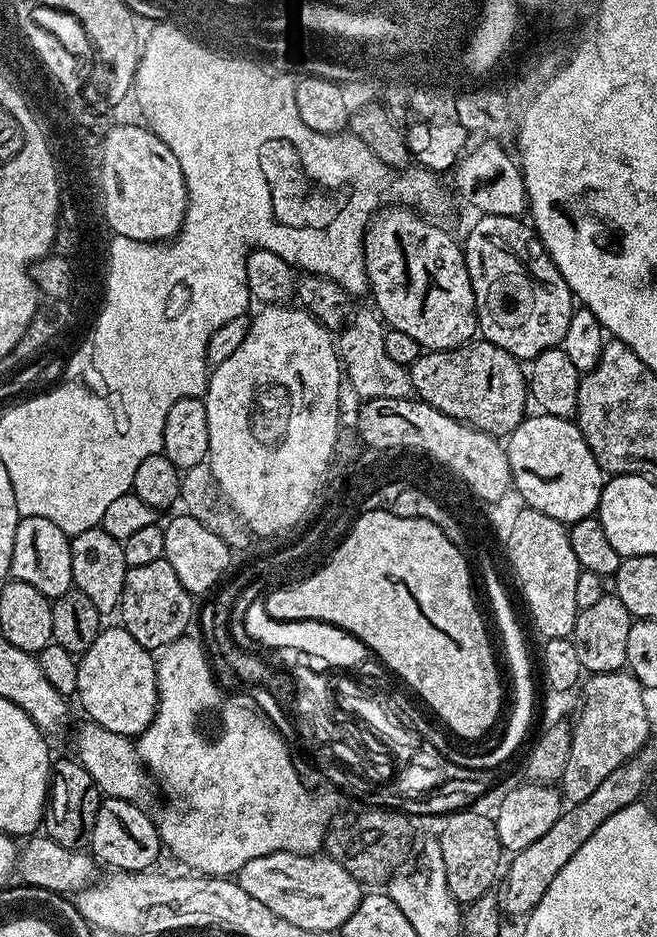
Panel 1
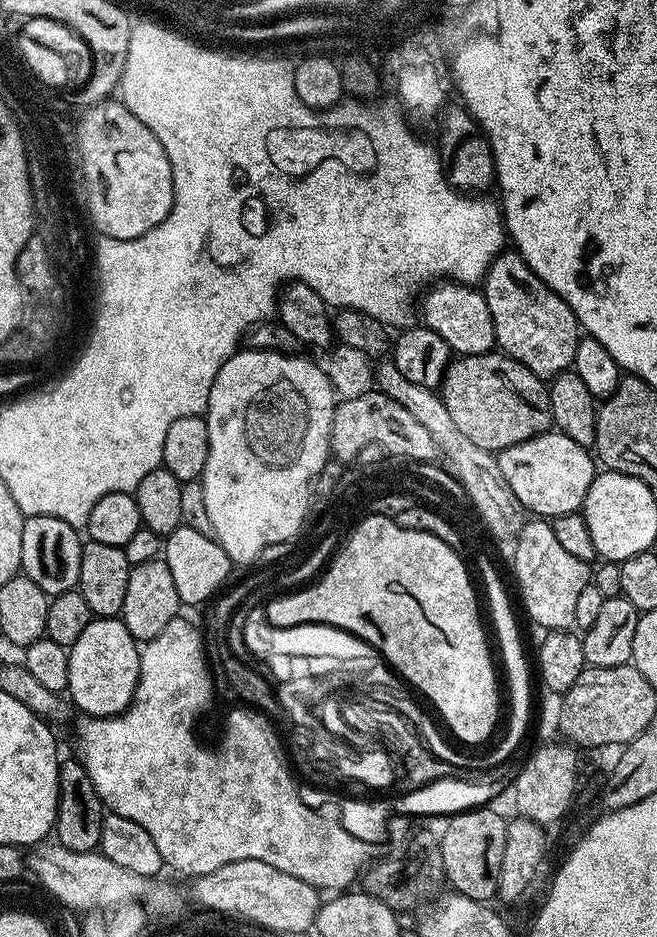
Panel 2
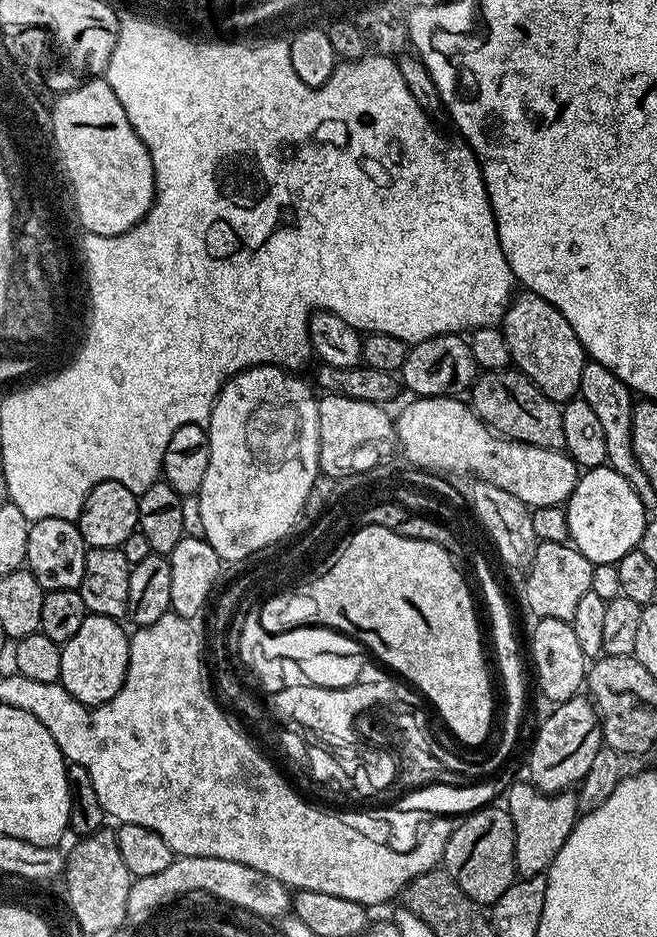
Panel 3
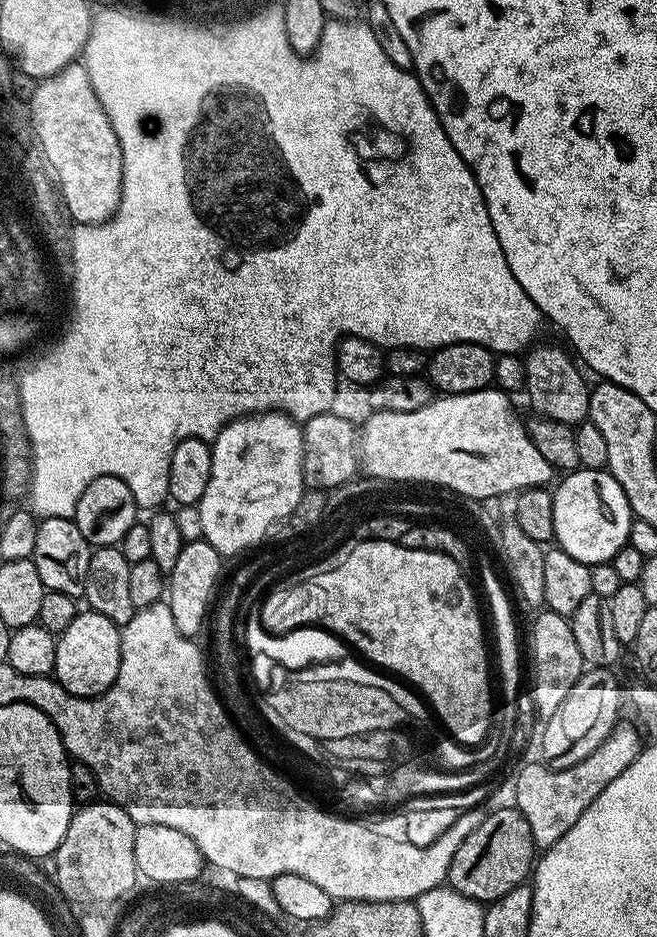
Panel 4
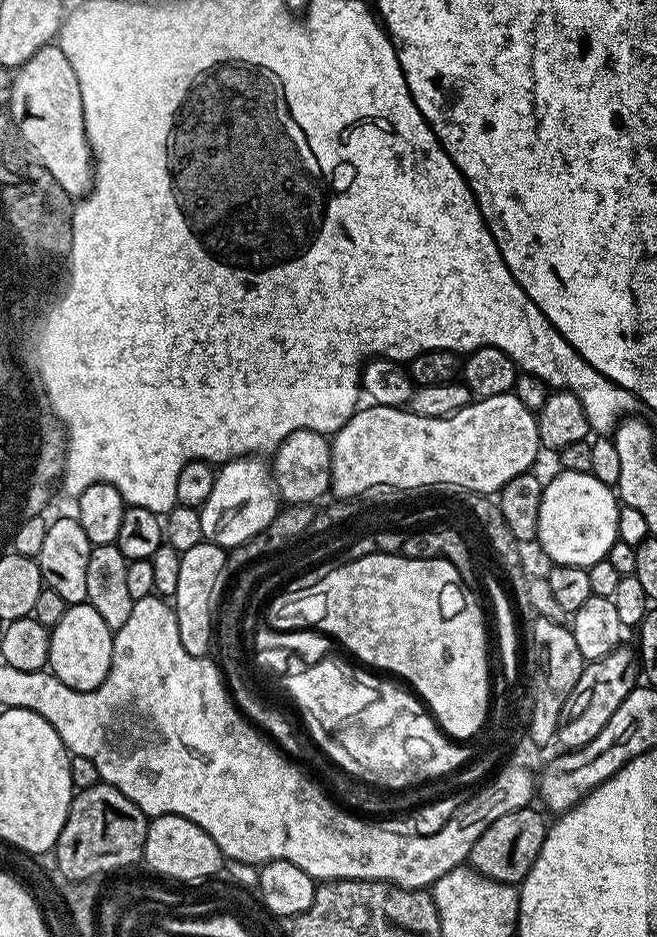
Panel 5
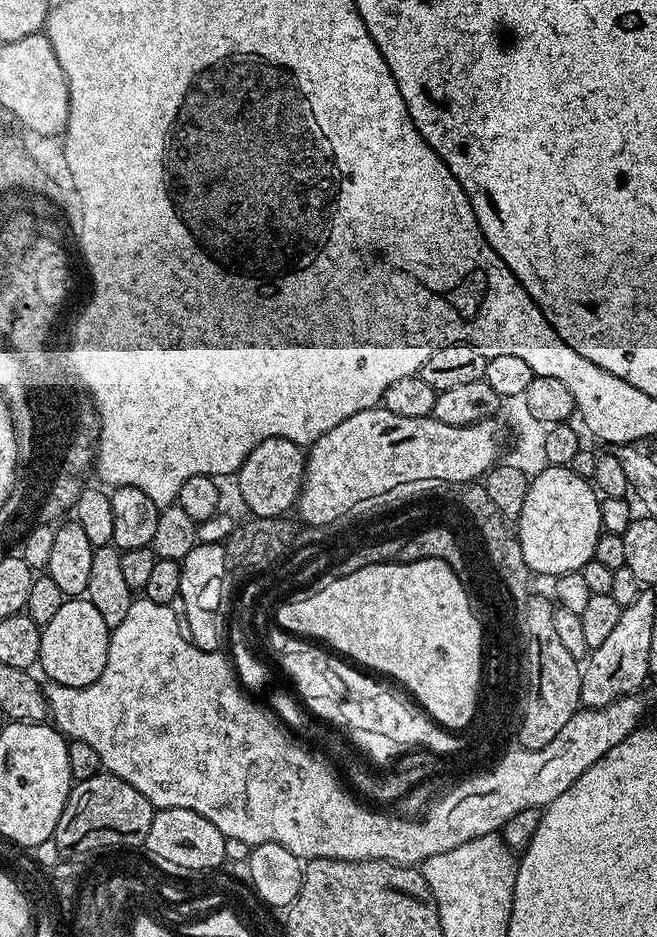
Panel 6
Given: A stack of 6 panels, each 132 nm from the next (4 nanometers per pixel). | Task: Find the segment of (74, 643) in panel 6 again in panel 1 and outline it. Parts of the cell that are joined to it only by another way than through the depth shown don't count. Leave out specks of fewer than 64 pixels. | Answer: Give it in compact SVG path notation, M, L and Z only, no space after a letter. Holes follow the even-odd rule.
M123 626L105 627L78 660L76 696L89 721L129 738L139 737L156 713L156 660Z

